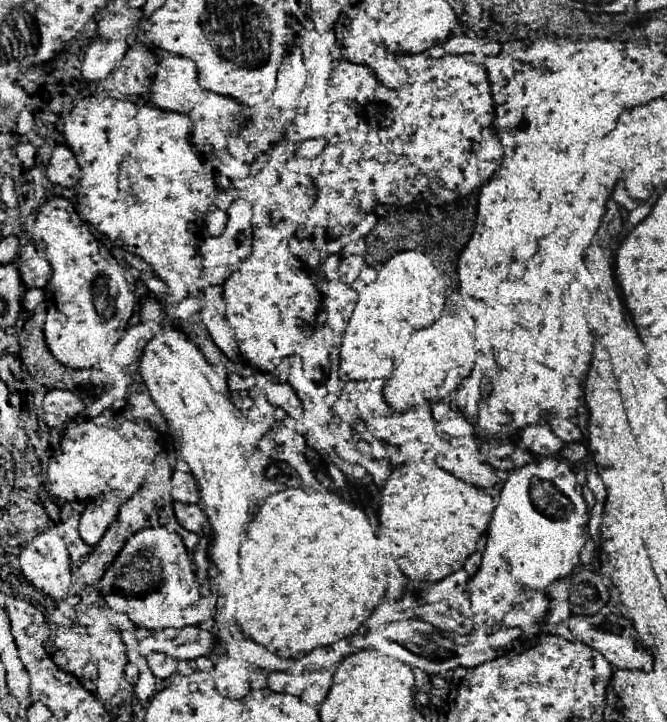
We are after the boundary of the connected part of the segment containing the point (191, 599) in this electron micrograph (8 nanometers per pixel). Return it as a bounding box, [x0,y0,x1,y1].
[96,527,210,629]

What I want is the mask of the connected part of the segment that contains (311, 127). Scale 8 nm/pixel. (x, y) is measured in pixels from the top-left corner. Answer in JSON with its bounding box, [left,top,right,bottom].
[284,31,332,143]

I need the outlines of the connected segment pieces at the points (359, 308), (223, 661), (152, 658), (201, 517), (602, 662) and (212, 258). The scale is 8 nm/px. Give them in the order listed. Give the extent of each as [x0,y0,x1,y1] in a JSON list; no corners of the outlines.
[[340,251,444,379],[212,653,250,699],[146,651,178,679],[176,503,208,533],[594,653,612,685],[200,199,252,285]]

